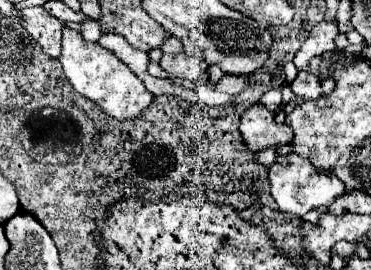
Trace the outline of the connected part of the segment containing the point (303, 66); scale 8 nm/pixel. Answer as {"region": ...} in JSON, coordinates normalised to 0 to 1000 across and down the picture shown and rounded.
{"region":[[[863,81],[841,104],[836,133],[825,141],[825,156],[814,163],[809,193],[798,193],[792,215],[792,244],[809,267],[836,267],[836,222],[868,207],[873,193],[895,193],[906,185],[900,170],[900,141],[906,141],[911,111],[900,81]]]}

